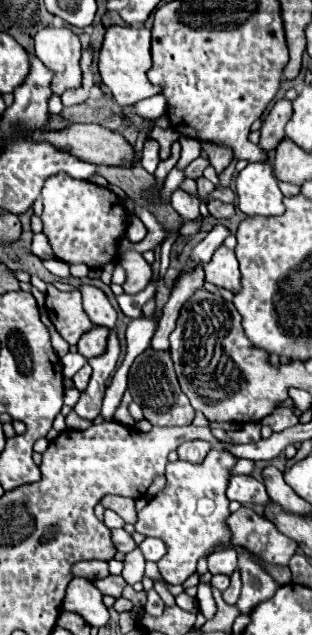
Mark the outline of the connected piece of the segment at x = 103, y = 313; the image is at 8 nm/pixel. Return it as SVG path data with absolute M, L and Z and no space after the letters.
M82 284L80 292L82 292L82 298L84 298L84 310L90 316L90 320L94 324L100 324L100 326L106 326L106 328L114 328L116 310L110 304L108 296L100 288L96 288L92 284Z

